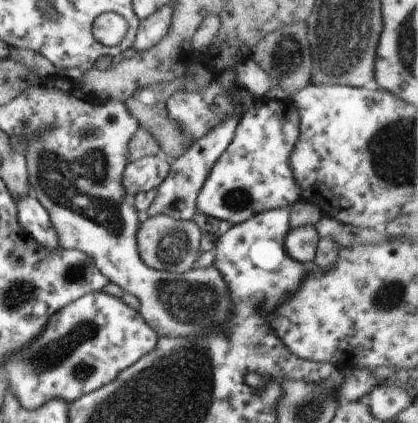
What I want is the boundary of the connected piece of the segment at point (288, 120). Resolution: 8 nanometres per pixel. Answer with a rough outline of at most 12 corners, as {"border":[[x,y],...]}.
{"border":[[258,98],[196,199],[235,225],[291,207],[292,99]]}

